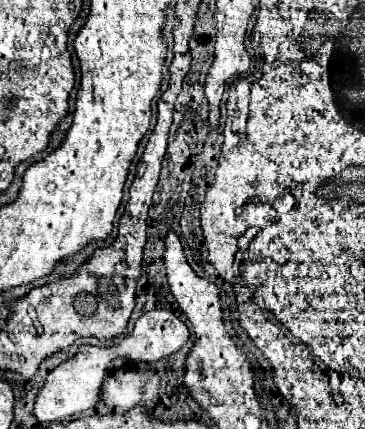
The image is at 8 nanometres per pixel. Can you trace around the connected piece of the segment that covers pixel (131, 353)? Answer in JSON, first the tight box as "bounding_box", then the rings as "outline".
{"bounding_box":[116,310,190,362],"outline":[[[152,310],[138,318],[130,336],[116,348],[122,348],[122,358],[134,362],[156,362],[170,358],[190,338],[186,324],[168,310]]]}

